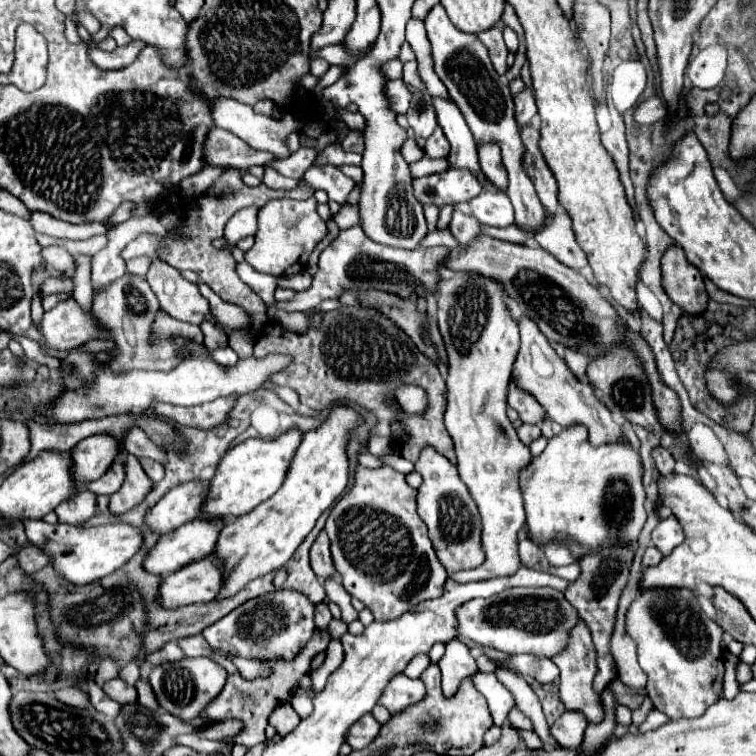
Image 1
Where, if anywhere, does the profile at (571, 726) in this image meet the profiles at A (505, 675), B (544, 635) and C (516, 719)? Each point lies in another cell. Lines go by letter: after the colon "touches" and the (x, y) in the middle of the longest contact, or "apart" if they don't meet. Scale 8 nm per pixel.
A: touches (551, 735)
B: apart
C: apart

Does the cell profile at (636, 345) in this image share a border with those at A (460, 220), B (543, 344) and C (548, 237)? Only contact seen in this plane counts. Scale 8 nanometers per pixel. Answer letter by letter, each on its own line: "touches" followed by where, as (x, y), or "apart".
A: touches (457, 239)
B: touches (542, 333)
C: touches (554, 256)

